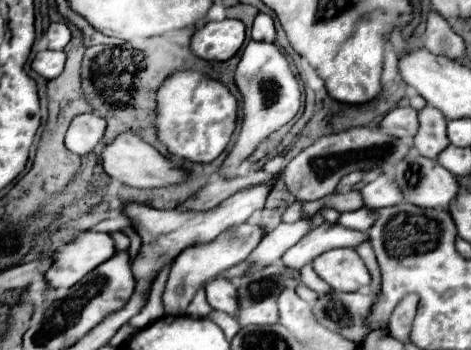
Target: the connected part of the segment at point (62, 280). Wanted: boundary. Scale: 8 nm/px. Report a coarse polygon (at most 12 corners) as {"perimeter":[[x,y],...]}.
{"perimeter":[[80,230],[56,250],[44,280],[70,288],[112,258],[108,234]]}

